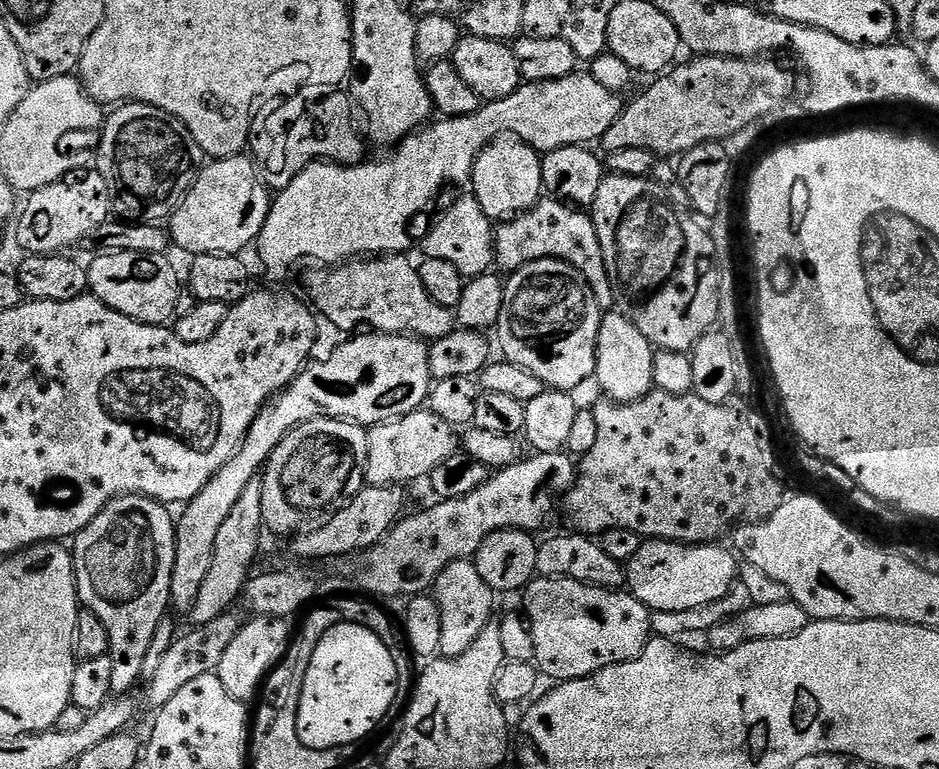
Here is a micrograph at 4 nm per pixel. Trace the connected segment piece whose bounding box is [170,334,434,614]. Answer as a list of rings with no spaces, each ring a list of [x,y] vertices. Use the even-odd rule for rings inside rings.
[[[387,334],[353,335],[345,344],[340,344],[325,360],[313,359],[304,371],[292,379],[292,383],[279,396],[268,401],[254,418],[238,454],[202,486],[195,498],[183,505],[181,516],[176,520],[176,549],[174,550],[174,574],[170,578],[170,604],[173,609],[184,614],[191,613],[194,602],[198,602],[198,593],[202,591],[202,582],[206,582],[206,574],[210,574],[210,566],[214,562],[214,541],[218,538],[218,530],[226,523],[230,510],[238,503],[238,498],[250,486],[250,482],[261,475],[262,469],[272,457],[272,452],[287,432],[298,425],[316,417],[346,420],[361,426],[384,424],[387,420],[398,420],[411,412],[421,411],[425,407],[428,393],[432,391],[433,378],[430,374],[429,345],[425,341],[407,334],[390,336]]]

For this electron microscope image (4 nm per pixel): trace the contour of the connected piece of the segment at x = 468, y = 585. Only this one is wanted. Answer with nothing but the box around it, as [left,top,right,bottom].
[434,559,494,657]

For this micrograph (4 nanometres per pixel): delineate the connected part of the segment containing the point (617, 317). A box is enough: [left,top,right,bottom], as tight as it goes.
[594,310,653,406]

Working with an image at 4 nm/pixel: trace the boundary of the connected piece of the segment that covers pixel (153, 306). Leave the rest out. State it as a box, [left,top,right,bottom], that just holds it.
[87,252,182,325]

